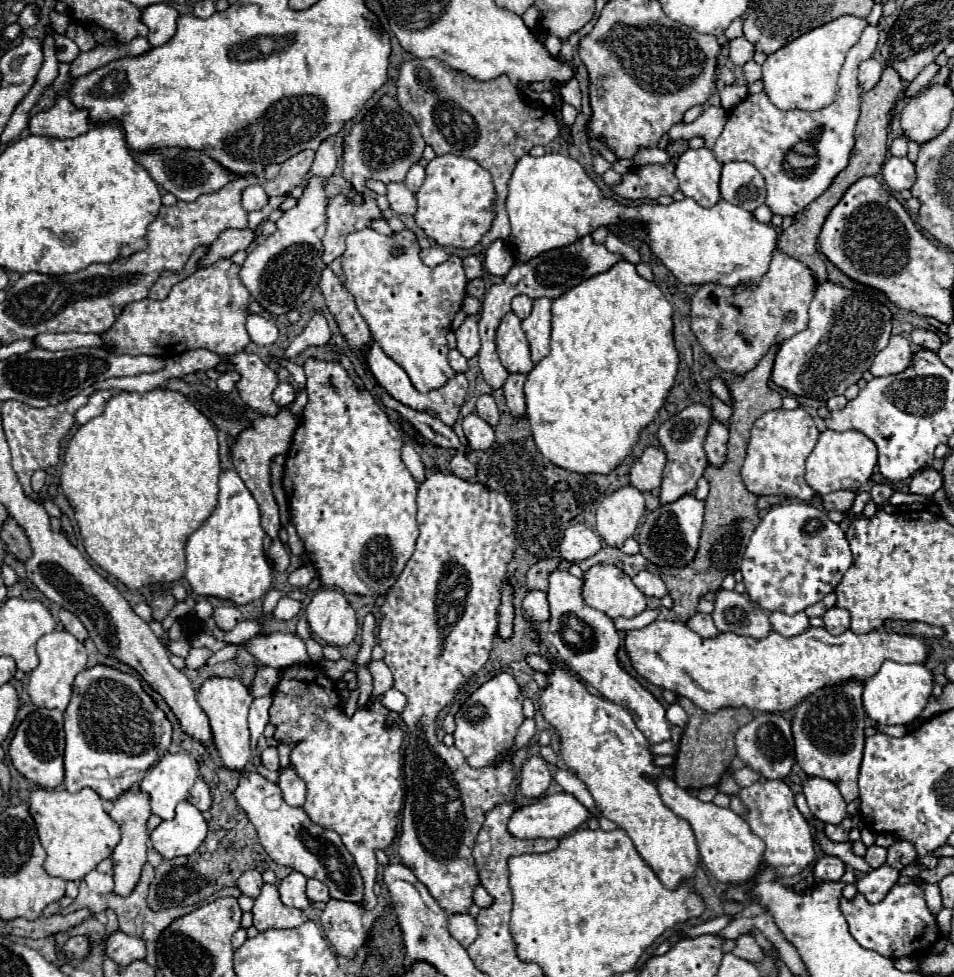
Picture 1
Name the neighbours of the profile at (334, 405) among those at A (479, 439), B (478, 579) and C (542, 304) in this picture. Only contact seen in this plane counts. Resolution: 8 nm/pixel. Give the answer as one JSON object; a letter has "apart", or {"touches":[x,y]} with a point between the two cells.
{"A":"apart","B":{"touches":[415,541]},"C":"apart"}

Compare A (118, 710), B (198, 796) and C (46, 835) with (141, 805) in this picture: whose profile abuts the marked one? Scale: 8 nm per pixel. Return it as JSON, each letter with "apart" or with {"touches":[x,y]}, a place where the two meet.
{"A":{"touches":[123,792]},"B":"apart","C":{"touches":[120,832]}}

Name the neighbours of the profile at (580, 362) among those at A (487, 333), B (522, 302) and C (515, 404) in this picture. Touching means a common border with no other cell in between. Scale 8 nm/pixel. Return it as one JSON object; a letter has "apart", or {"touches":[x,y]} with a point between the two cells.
{"A":{"touches":[586,280]},"B":"apart","C":{"touches":[524,396]}}

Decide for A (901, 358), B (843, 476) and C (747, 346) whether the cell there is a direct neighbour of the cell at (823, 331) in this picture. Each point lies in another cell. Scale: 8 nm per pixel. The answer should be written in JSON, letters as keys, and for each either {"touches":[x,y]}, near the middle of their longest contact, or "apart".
{"A":{"touches":[879,352]},"B":"apart","C":{"touches":[808,319]}}

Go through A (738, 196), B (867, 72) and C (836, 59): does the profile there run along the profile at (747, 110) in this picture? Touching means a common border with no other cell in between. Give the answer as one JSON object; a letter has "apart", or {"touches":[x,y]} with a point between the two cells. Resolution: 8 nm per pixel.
{"A":{"touches":[757,170]},"B":{"touches":[857,71]},"C":{"touches":[836,85]}}

